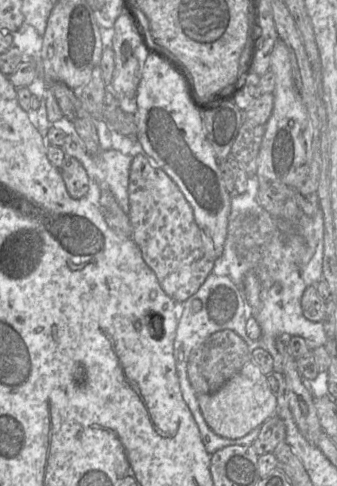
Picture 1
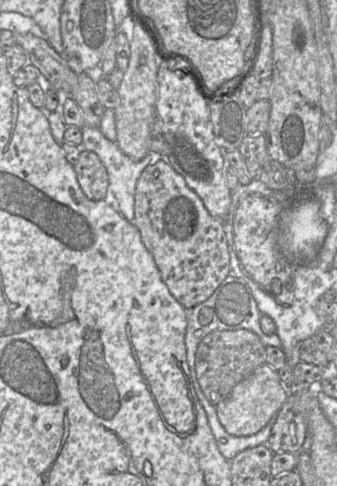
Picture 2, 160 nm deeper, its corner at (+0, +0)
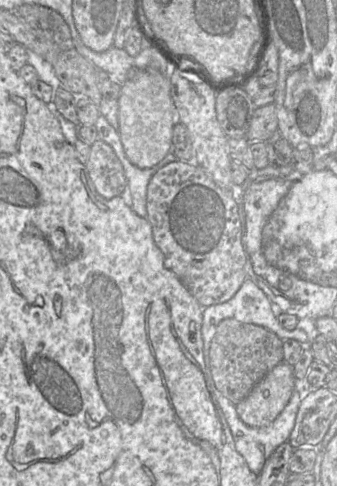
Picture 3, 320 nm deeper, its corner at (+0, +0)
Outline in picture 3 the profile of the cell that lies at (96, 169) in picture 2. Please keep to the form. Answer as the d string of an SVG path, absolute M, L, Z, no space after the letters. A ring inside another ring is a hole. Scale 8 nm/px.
M101 140L90 146L85 172L92 190L101 198L118 198L126 190L123 166L111 146Z

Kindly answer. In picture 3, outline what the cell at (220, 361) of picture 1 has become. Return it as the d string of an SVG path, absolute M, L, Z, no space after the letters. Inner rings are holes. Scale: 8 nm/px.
M226 318L217 326L209 348L208 371L216 390L233 404L241 402L276 365L283 362L283 341L272 331Z

